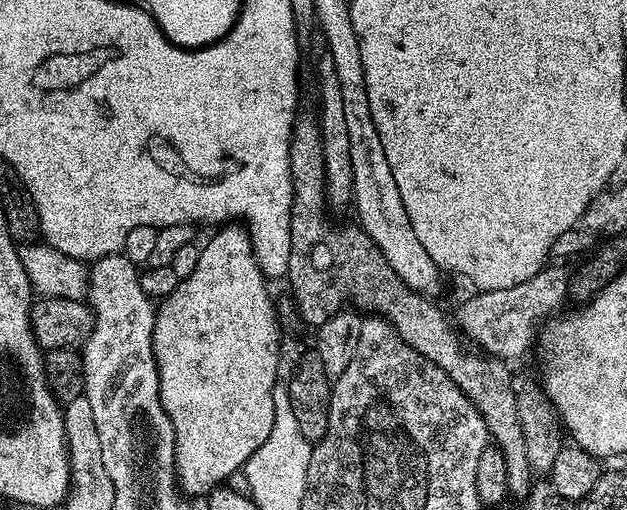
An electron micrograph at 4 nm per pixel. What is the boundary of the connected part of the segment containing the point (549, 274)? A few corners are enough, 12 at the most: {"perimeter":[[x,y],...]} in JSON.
{"perimeter":[[543,267],[475,292],[457,328],[510,363],[568,301],[571,274]]}

